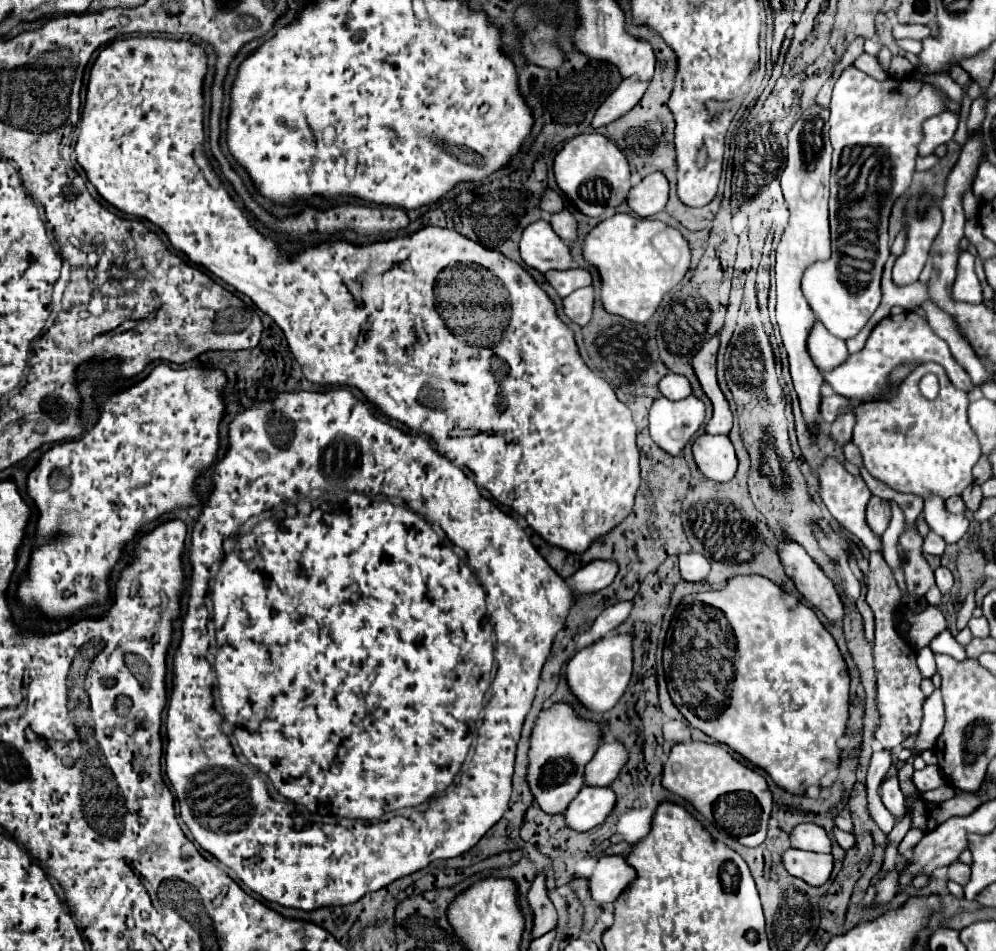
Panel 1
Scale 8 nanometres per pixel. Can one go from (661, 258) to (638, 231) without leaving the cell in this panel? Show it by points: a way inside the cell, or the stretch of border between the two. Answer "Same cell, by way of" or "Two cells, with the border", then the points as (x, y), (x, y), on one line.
Same cell, by way of (641, 253)

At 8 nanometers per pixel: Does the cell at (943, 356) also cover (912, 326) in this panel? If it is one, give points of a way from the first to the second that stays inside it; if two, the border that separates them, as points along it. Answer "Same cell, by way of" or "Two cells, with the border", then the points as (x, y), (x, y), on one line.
Same cell, by way of (932, 339)

